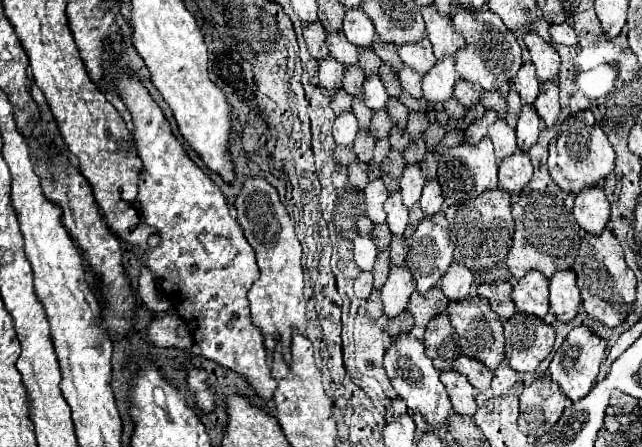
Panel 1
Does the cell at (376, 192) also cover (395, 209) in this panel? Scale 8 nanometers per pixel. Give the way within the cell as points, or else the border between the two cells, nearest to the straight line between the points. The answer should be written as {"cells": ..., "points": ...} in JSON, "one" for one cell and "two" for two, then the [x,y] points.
{"cells":"two","points":[[386,223],[387,214],[385,213],[383,205],[386,201],[386,198],[389,196],[389,193]]}

